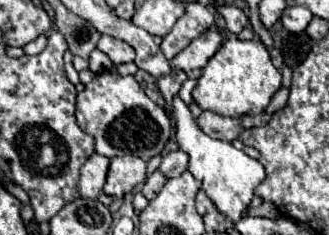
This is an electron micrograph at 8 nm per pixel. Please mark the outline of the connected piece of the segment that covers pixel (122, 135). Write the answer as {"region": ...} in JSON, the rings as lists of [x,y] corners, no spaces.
{"region":[[[113,71],[95,75],[93,81],[77,93],[75,117],[77,125],[95,139],[95,151],[109,159],[117,155],[135,155],[147,161],[163,151],[171,135],[171,121],[165,109],[145,95],[135,77],[123,77]]]}

